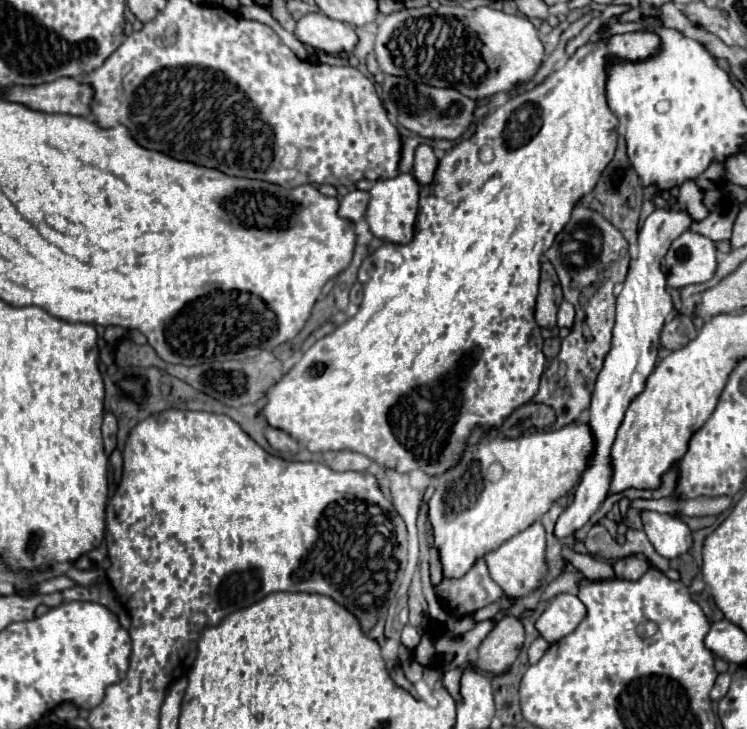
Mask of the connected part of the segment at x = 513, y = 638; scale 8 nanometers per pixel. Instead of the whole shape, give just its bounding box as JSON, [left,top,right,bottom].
[478,614,524,674]

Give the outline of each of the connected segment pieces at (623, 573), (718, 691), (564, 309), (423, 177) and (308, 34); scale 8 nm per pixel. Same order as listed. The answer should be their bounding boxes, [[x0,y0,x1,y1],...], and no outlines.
[[614,556,648,580],[710,672,731,702],[558,302,574,328],[412,144,438,184],[294,12,358,54]]

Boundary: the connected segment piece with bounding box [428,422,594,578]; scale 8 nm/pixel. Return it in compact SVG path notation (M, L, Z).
M576 422L552 432L534 432L512 440L502 440L502 436L498 436L476 446L468 446L456 466L436 476L434 494L428 502L428 522L432 526L434 548L438 550L438 558L442 564L442 576L462 578L476 564L478 558L484 558L488 552L496 550L500 544L544 516L548 508L558 498L568 494L568 490L580 480L580 474L584 472L586 460L592 450L594 442L588 424Z

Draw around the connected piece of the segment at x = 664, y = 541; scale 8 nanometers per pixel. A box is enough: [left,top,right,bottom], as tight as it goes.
[640,510,694,560]

